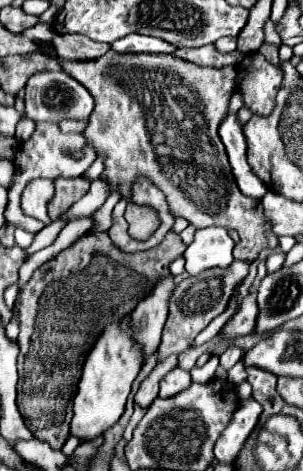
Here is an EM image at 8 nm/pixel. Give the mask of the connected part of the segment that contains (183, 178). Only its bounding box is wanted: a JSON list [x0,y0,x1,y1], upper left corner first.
[59,50,279,262]

